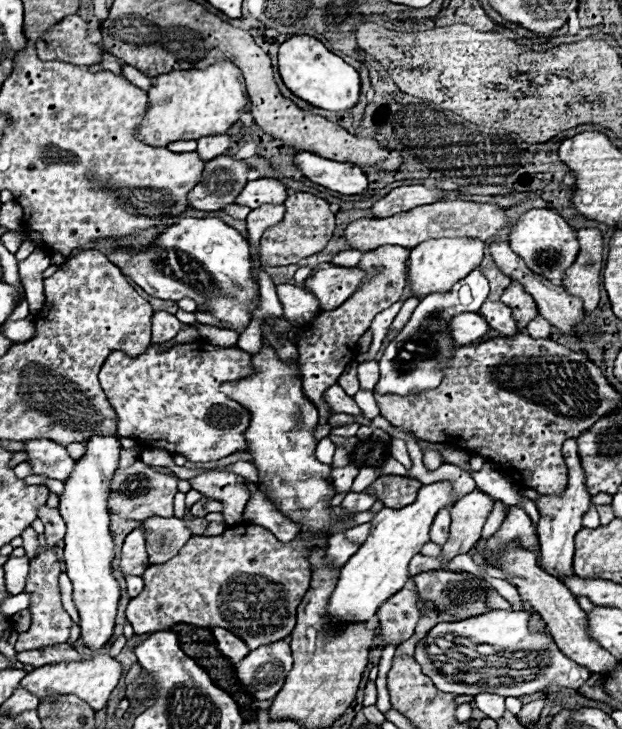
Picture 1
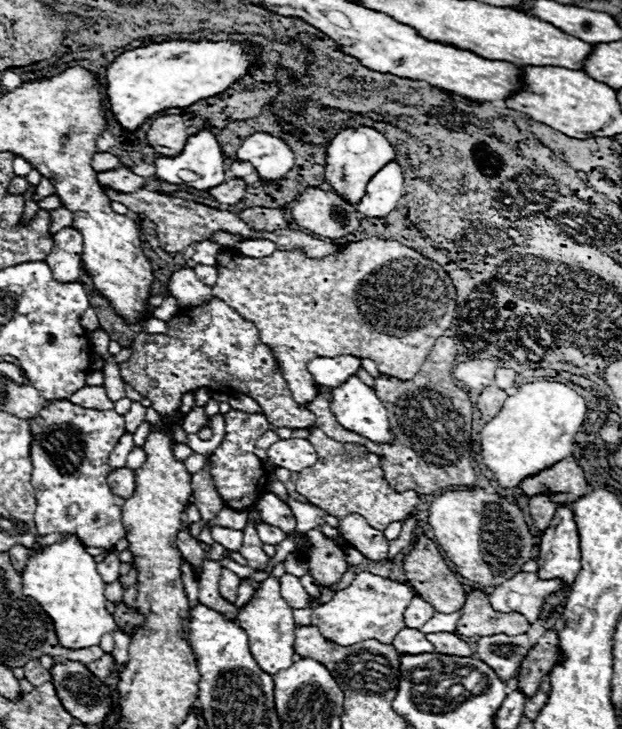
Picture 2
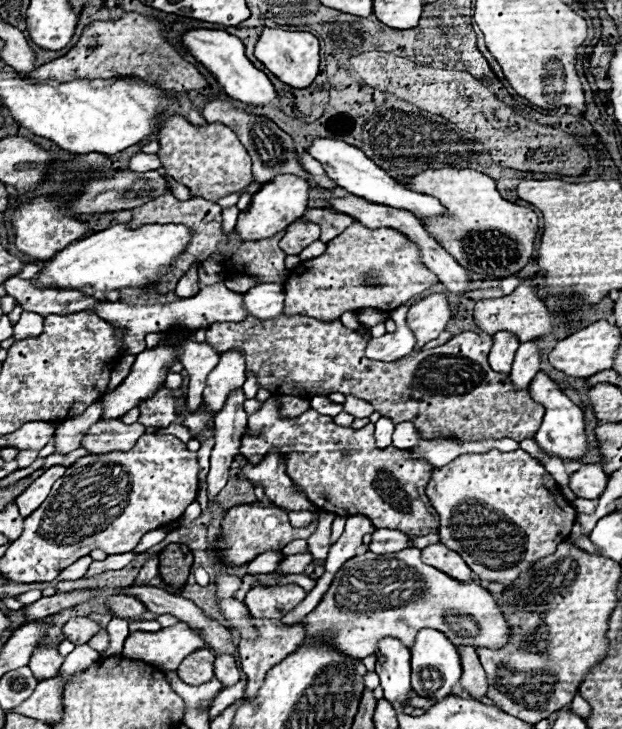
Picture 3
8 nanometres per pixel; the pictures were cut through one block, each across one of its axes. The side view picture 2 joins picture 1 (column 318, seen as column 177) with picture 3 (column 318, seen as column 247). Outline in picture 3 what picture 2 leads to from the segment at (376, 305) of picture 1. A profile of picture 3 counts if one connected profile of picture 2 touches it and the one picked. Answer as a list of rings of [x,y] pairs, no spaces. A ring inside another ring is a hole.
[[[282,314],[274,320],[258,320],[250,316],[242,322],[216,322],[206,330],[206,342],[214,346],[220,354],[232,348],[244,350],[246,368],[252,370],[258,378],[258,384],[268,388],[272,394],[302,396],[306,400],[310,400],[312,396],[328,396],[332,392],[358,396],[362,400],[368,400],[382,416],[388,416],[394,422],[414,422],[424,438],[434,438],[442,434],[454,440],[468,442],[478,442],[486,438],[512,438],[516,442],[522,442],[524,438],[534,438],[534,432],[538,432],[544,416],[542,404],[538,406],[532,400],[528,388],[514,390],[512,380],[506,374],[494,372],[488,366],[490,340],[482,338],[476,332],[460,332],[438,348],[410,352],[408,356],[396,362],[376,362],[366,358],[364,350],[368,338],[364,338],[356,330],[344,328],[340,320],[322,322],[302,314]]]

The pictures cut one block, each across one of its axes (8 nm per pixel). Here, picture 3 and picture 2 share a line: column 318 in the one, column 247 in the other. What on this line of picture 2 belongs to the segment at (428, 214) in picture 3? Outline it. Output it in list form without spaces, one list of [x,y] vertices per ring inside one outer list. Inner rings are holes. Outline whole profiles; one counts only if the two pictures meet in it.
[[[264,132],[248,136],[240,144],[236,160],[250,162],[266,184],[280,182],[284,174],[294,166],[292,150],[280,138],[274,138]]]

